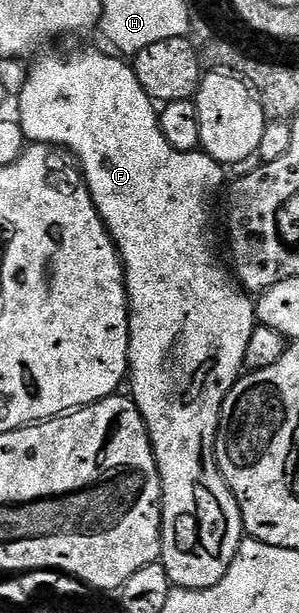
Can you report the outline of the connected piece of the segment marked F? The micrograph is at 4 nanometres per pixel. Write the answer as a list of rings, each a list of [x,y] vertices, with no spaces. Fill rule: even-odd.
[[[89,52],[86,56],[41,56],[33,64],[33,73],[25,80],[21,88],[21,116],[19,123],[26,141],[33,144],[52,144],[72,152],[77,158],[85,185],[93,195],[95,206],[101,215],[101,221],[113,239],[121,263],[125,269],[125,291],[129,293],[129,370],[128,387],[133,387],[131,399],[137,404],[141,417],[145,419],[145,429],[149,431],[149,441],[153,447],[153,457],[157,460],[157,469],[161,475],[161,555],[160,563],[167,570],[170,585],[179,588],[210,588],[215,586],[227,574],[235,554],[241,548],[241,541],[246,535],[241,517],[241,507],[234,498],[233,491],[227,486],[223,474],[217,465],[217,431],[221,421],[223,402],[233,385],[241,379],[245,368],[247,342],[255,327],[255,304],[250,293],[241,287],[234,273],[221,265],[217,257],[217,248],[213,245],[213,236],[209,233],[209,219],[213,216],[213,195],[224,189],[226,169],[217,160],[213,160],[205,151],[177,152],[163,138],[159,108],[153,99],[139,86],[135,78],[132,63],[125,64],[120,55],[108,56],[105,52]]]

